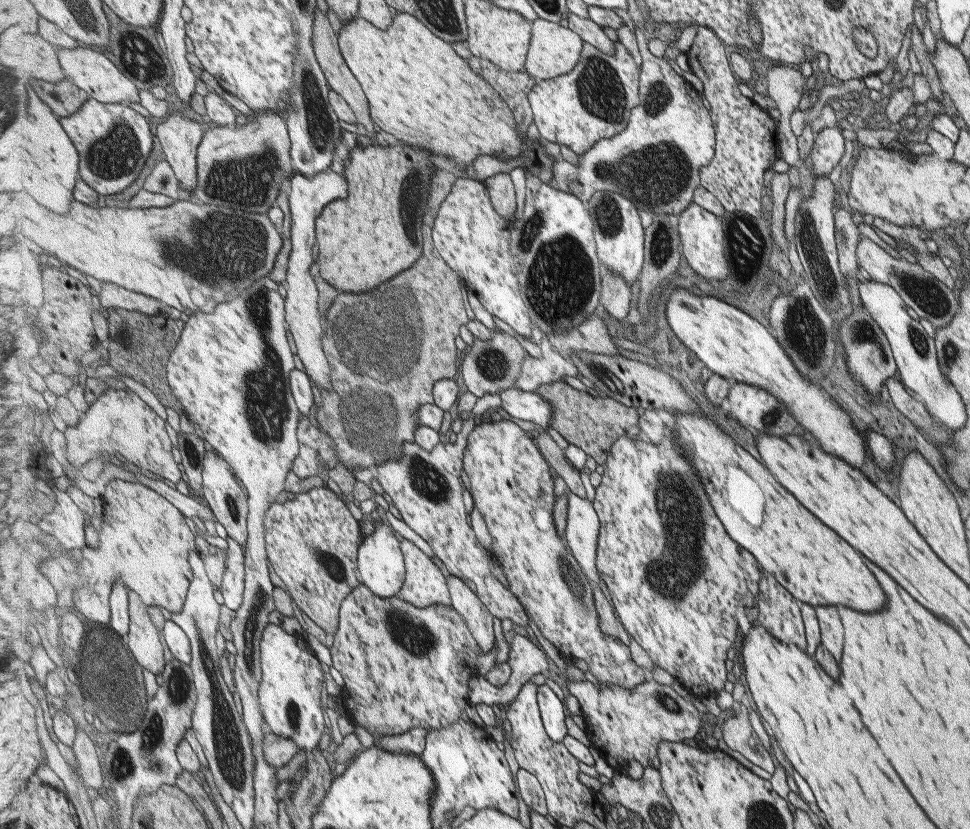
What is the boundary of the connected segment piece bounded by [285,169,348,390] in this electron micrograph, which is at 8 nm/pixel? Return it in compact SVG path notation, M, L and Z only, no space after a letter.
M330 169L320 172L311 178L307 178L301 173L295 173L291 178L291 192L288 200L290 206L290 216L292 218L291 238L292 253L287 272L287 296L285 304L287 304L287 318L289 327L293 331L293 336L297 339L297 354L301 356L302 362L305 362L305 371L316 385L316 388L322 390L333 390L333 382L331 382L331 364L323 352L321 340L326 336L323 330L323 324L319 324L321 320L321 310L319 308L319 288L317 281L311 274L312 266L315 260L315 242L317 242L317 222L319 214L331 202L344 199L348 196L348 182L346 176L342 173L333 172Z

